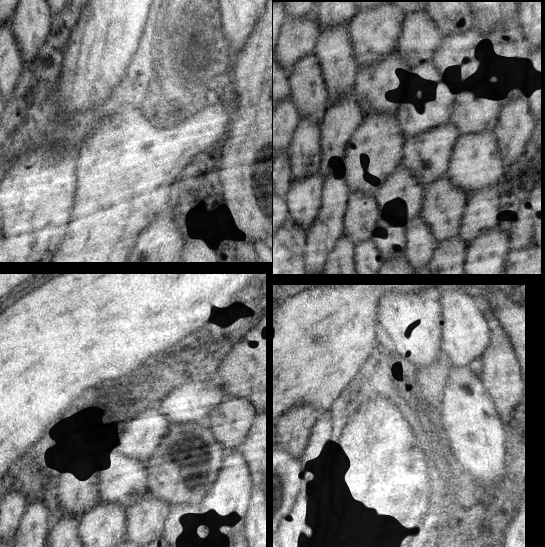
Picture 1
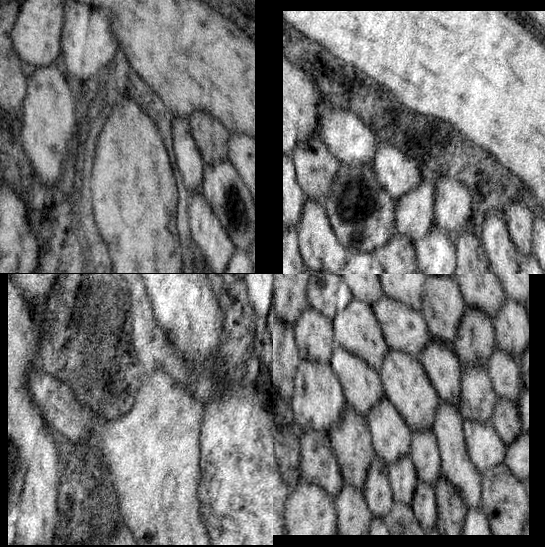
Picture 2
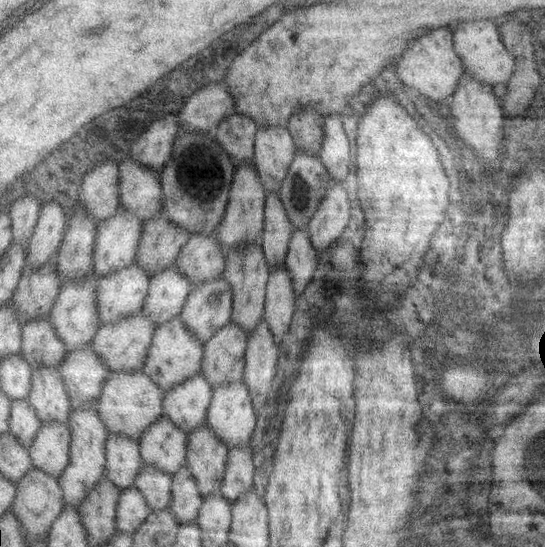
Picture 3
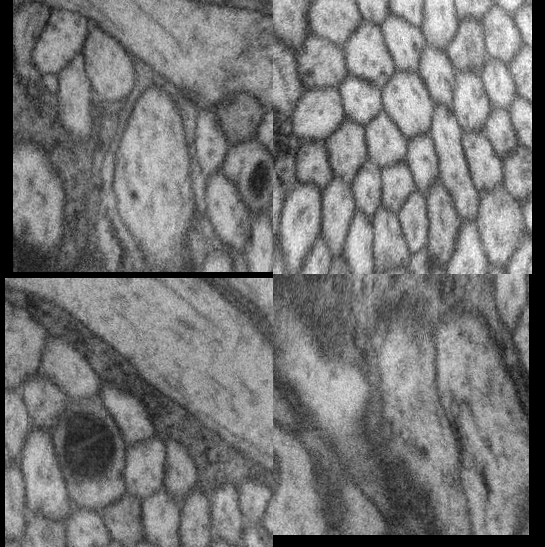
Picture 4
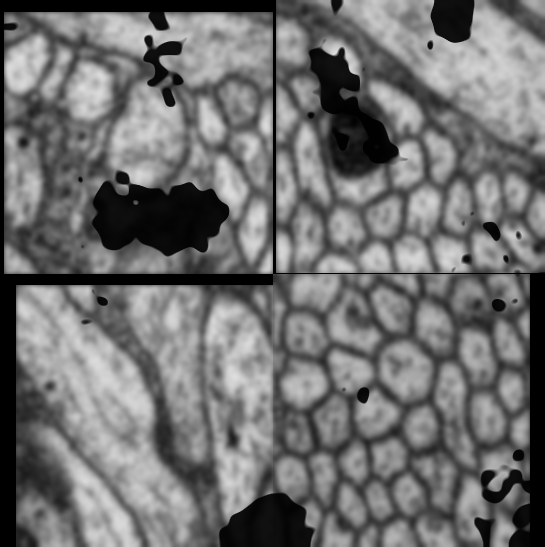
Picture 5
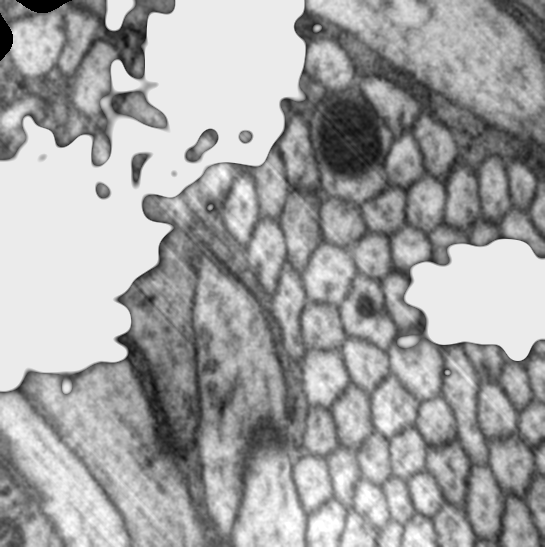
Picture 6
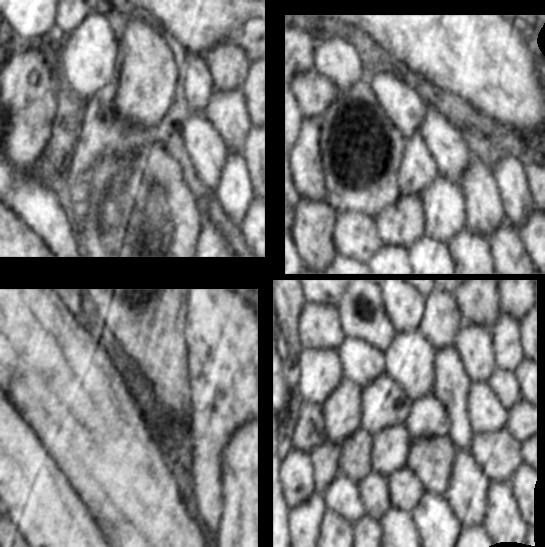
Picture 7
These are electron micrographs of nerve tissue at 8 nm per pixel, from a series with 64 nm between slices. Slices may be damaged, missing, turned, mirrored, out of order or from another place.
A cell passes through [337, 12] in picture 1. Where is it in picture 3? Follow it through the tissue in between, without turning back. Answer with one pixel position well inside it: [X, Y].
[73, 262]

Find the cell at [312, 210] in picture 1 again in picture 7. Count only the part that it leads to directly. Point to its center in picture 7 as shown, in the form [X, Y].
[488, 415]

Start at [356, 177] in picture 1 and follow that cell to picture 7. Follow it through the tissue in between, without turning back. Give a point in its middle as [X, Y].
[410, 360]

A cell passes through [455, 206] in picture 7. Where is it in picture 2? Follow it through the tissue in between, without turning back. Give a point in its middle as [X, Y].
[436, 259]

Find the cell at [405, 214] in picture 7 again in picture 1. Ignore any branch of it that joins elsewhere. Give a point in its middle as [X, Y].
[147, 517]

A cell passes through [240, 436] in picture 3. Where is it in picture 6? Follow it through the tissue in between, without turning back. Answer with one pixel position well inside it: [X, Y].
[324, 379]

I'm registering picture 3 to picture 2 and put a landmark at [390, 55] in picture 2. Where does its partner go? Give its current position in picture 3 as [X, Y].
[157, 47]

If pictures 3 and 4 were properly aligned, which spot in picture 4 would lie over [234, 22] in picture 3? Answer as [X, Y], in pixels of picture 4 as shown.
[40, 293]

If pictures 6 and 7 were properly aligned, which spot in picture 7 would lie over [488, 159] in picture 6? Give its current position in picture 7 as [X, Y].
[507, 170]

